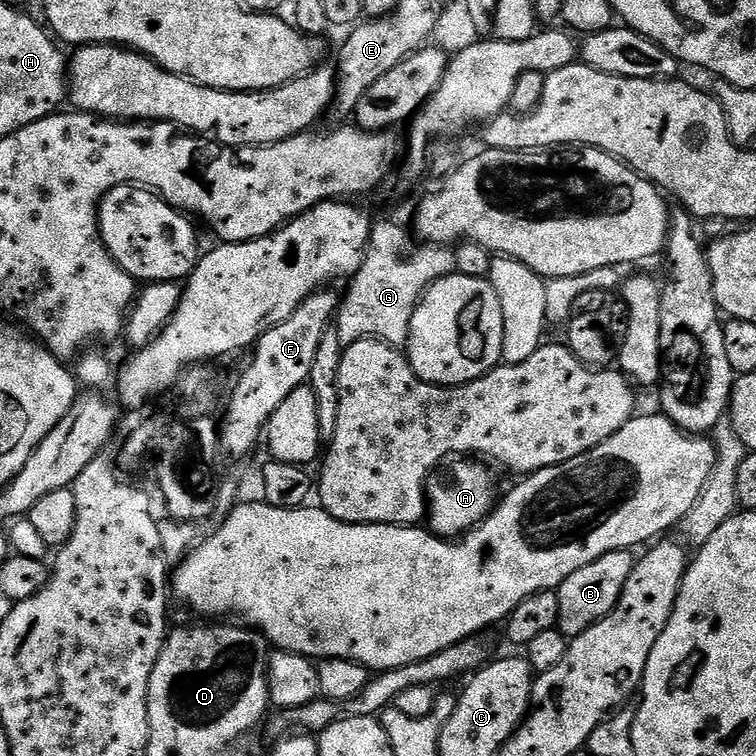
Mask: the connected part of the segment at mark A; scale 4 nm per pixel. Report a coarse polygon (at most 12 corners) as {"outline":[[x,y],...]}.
{"outline":[[449,458],[426,489],[431,531],[459,538],[498,503],[493,469]]}

